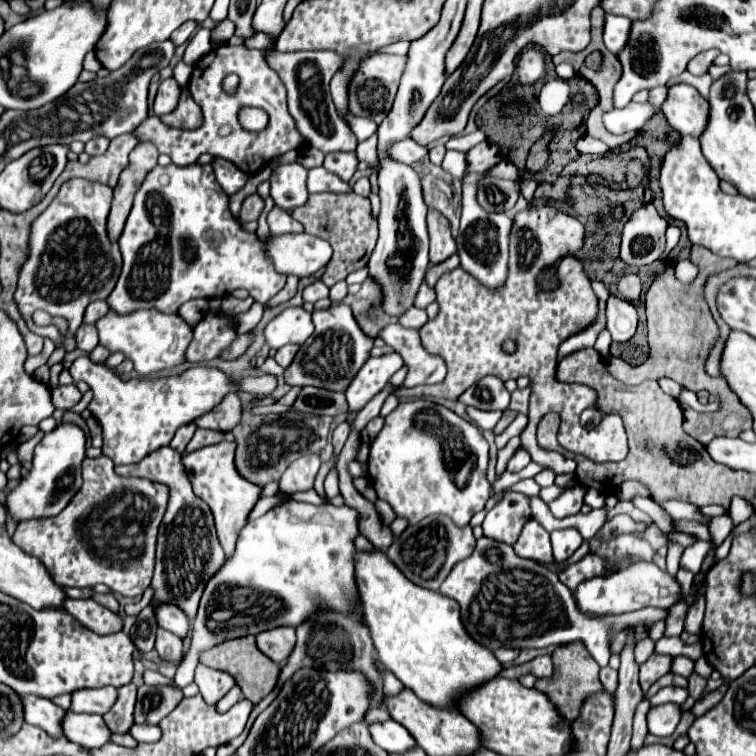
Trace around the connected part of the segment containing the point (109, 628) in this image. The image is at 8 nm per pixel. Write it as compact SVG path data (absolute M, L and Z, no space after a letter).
M67 599L65 609L85 627L101 635L116 633L122 630L123 622L119 614L106 607L101 607L93 599Z

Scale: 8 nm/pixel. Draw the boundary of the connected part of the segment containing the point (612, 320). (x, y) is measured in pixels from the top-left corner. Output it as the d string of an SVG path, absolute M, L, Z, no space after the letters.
M609 297L607 299L607 329L613 337L613 341L629 341L637 329L637 311L631 301Z

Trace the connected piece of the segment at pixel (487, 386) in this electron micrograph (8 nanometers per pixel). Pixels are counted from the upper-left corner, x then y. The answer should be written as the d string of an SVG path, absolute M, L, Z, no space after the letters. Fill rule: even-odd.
M489 375L475 383L473 387L469 387L465 393L461 393L459 401L477 409L505 411L509 407L509 391L505 389L501 379Z

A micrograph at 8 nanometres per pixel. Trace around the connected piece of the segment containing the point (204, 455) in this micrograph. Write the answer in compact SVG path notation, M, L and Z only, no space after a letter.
M221 441L215 445L207 445L203 449L197 449L193 453L185 453L185 467L189 471L189 479L193 485L193 491L197 497L201 497L213 511L214 523L221 547L225 551L225 557L233 557L235 553L235 543L237 543L237 535L239 531L247 525L249 521L249 513L253 511L253 507L257 505L263 487L257 483L251 483L249 479L245 479L235 465L235 441Z

